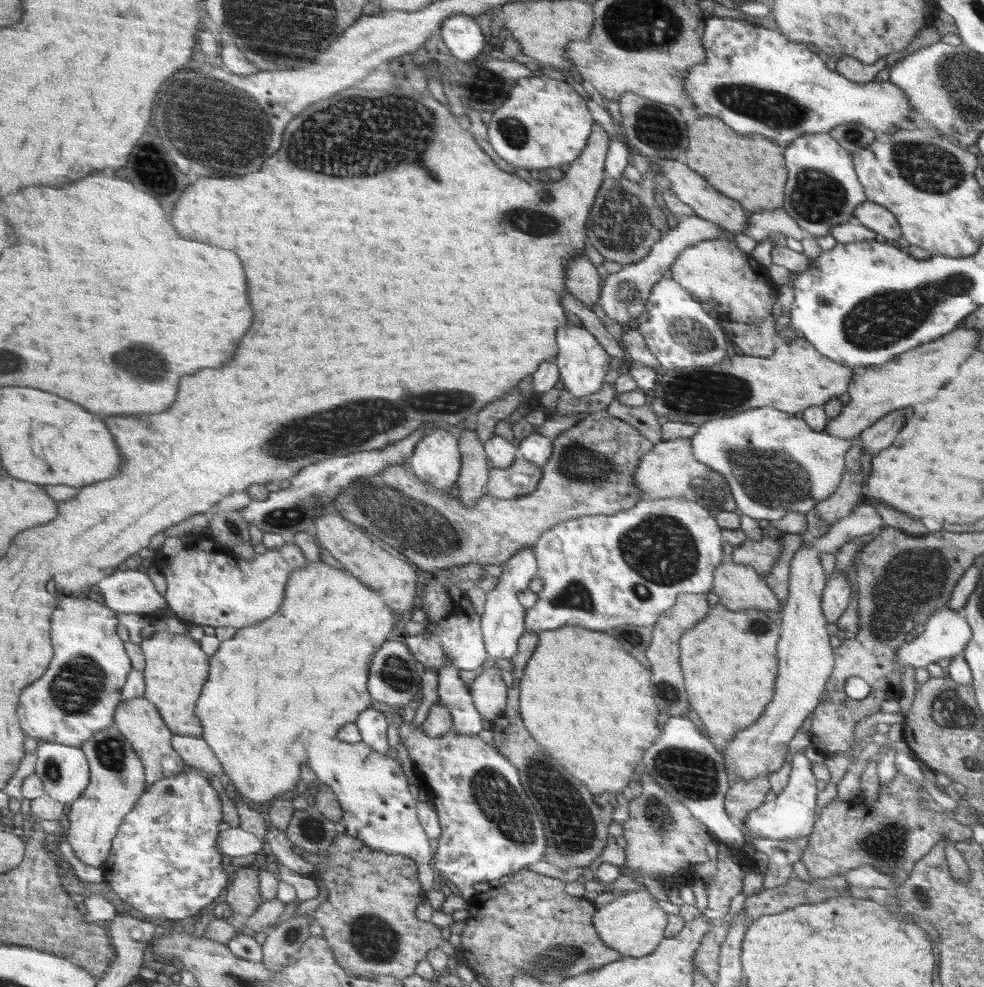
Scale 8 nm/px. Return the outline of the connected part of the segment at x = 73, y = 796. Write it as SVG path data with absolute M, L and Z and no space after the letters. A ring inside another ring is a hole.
M40 742L37 748L38 761L35 772L42 778L47 794L71 806L92 785L91 762L82 747L68 746L61 742Z

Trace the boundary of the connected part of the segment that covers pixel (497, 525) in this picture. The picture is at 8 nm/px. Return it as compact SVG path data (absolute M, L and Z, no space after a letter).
M605 411L590 413L581 416L579 422L573 428L562 432L562 434L553 441L551 456L546 462L546 465L541 468L543 477L540 477L539 486L534 493L519 497L518 499L508 500L500 500L500 498L486 494L481 500L478 500L476 506L468 508L468 506L464 506L464 502L460 502L460 498L451 497L446 490L436 490L436 488L428 486L426 482L422 482L420 478L413 474L412 470L409 468L409 460L406 460L406 462L398 467L389 467L388 469L385 469L378 477L367 477L354 480L354 482L352 482L348 488L344 488L344 492L334 500L333 512L338 512L342 517L358 525L380 544L386 543L392 548L396 548L396 550L404 554L406 558L409 558L409 560L420 566L421 569L431 573L443 568L450 569L468 563L484 563L485 565L496 564L496 566L503 565L506 561L510 560L511 557L514 557L516 553L520 553L520 550L524 550L524 548L533 548L533 546L536 545L536 542L539 541L539 538L544 533L547 533L548 530L558 525L559 522L569 521L583 516L620 513L623 512L623 510L631 509L636 502L645 498L644 491L636 487L634 476L639 469L641 459L651 452L652 446L654 446L652 441L645 438L644 435L641 435L641 432L632 427L630 423L623 422L618 418L613 418Z

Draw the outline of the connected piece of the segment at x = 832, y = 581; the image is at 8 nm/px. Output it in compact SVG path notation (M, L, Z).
M835 568L828 575L828 584L823 596L823 614L834 624L838 624L838 618L843 615L852 596L852 585L848 580L850 578L846 573L840 573Z

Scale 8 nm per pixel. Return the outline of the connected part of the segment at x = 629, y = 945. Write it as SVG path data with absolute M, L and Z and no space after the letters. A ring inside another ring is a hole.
M646 888L636 892L618 894L616 900L597 909L594 915L595 930L599 934L600 941L616 953L631 958L641 958L654 953L658 949L660 942L667 935L666 928L668 921L666 912L657 906Z

